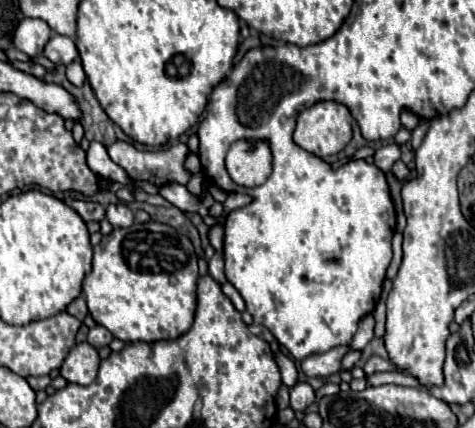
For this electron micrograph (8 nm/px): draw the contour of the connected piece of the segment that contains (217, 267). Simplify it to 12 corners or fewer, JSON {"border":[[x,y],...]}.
{"border":[[215,253],[209,261],[209,273],[217,283],[225,283],[223,255]]}

